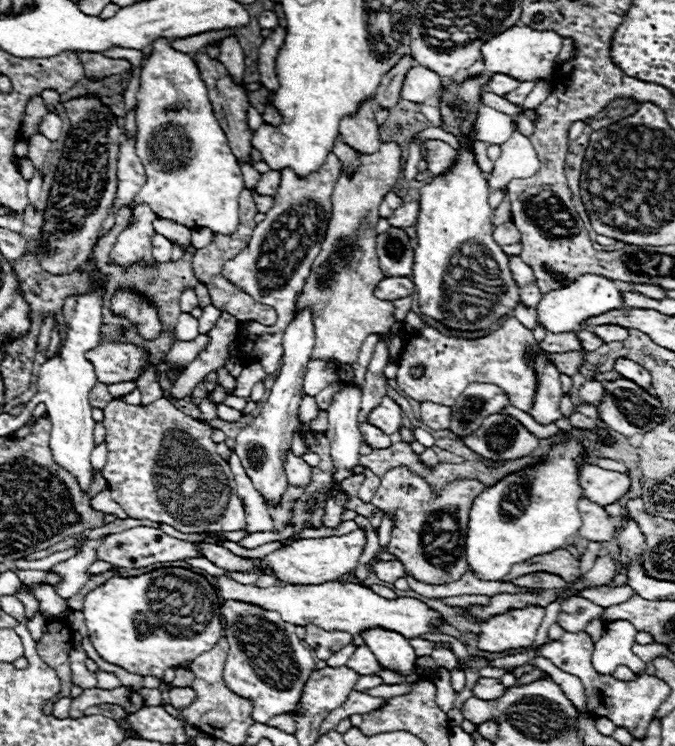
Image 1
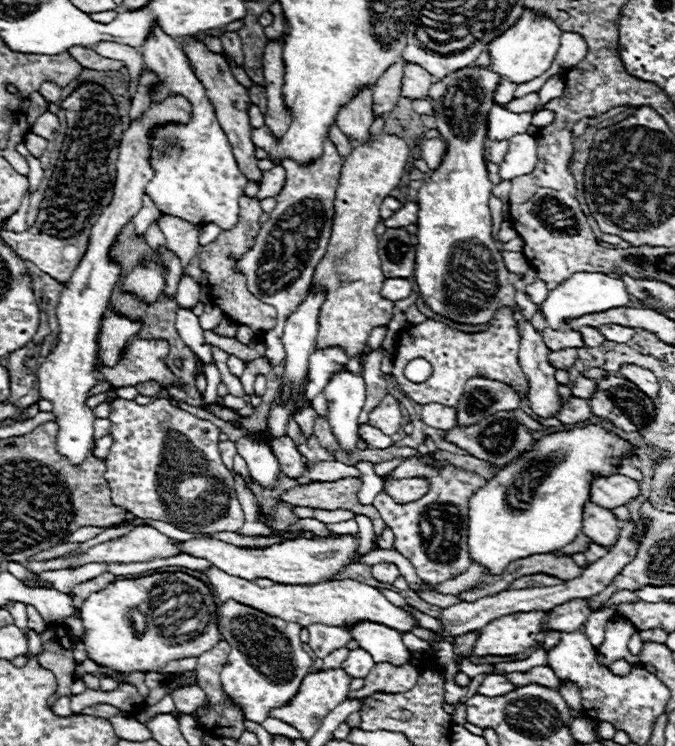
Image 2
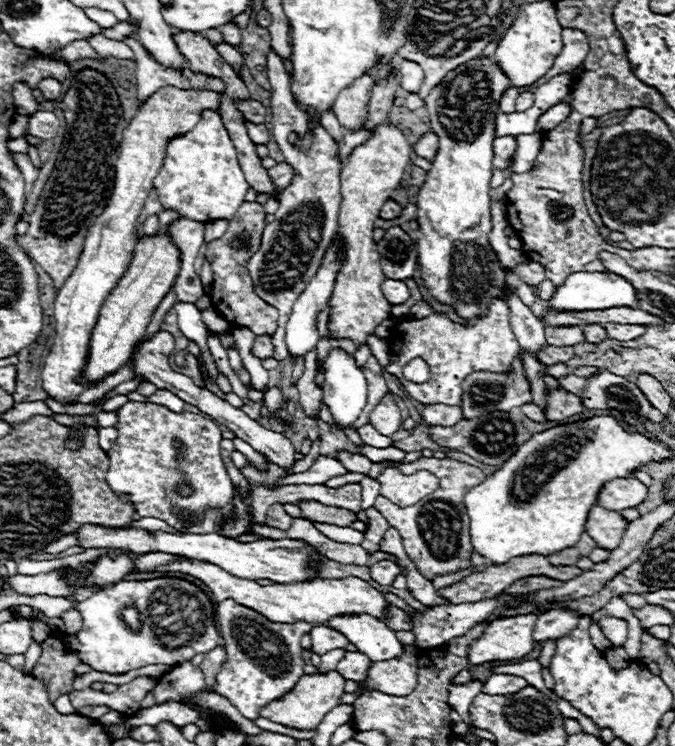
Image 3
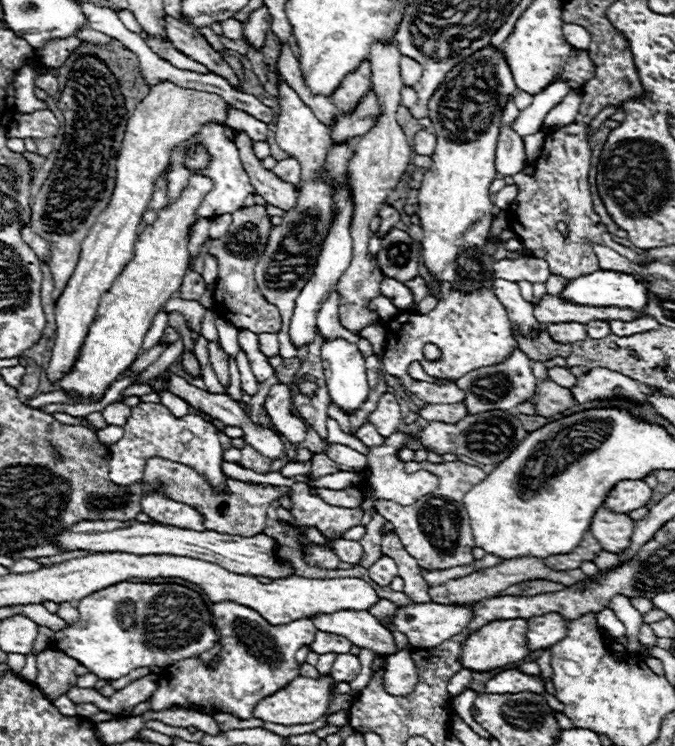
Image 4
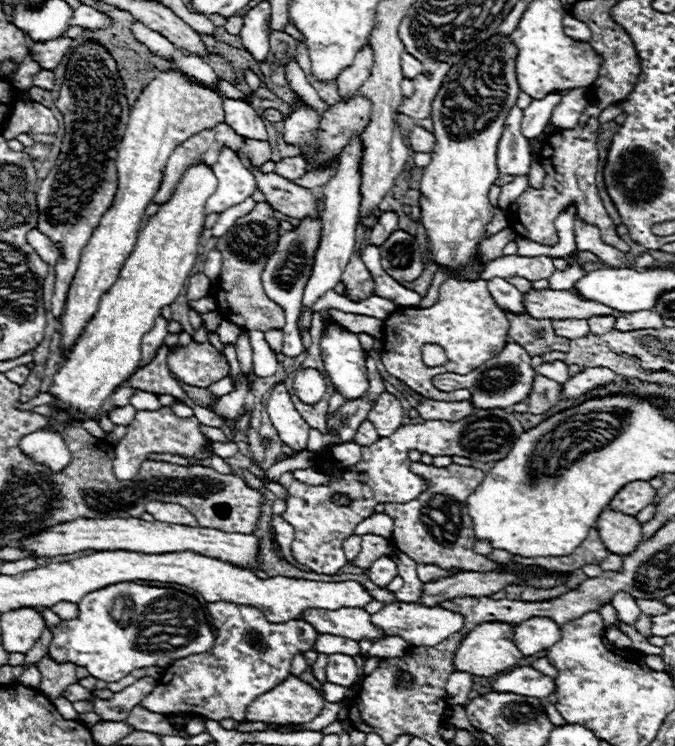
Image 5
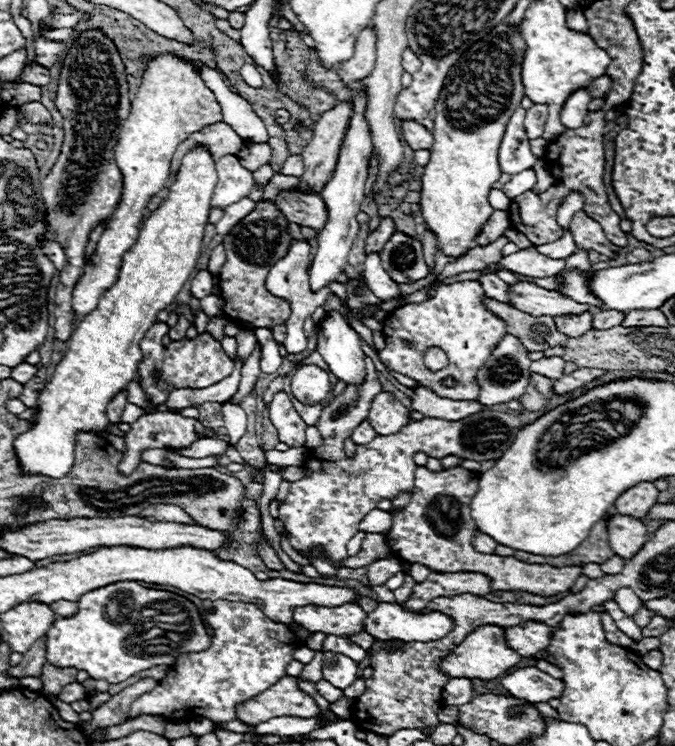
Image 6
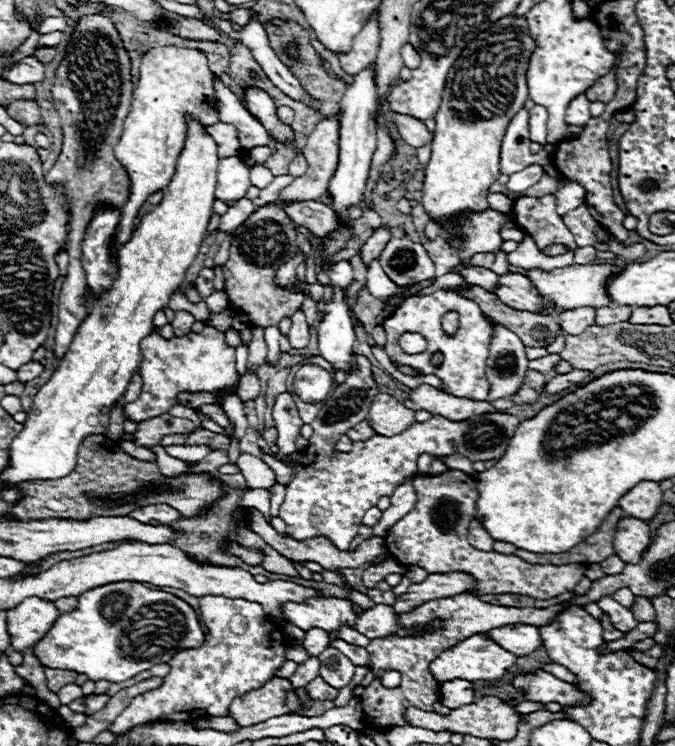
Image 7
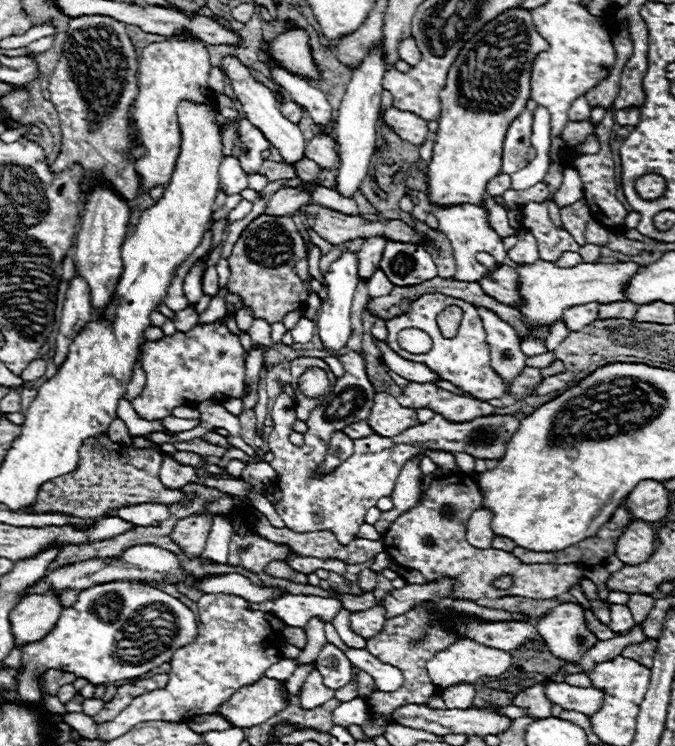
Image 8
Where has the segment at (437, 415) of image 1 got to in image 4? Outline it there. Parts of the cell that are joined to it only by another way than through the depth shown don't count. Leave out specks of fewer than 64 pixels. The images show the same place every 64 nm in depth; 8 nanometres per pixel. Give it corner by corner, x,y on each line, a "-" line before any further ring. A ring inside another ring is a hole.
458,402
458,404
426,404
424,408
420,408
418,414
428,422
438,420
438,422
454,424
454,422
462,420
468,414
468,410
466,410
464,402

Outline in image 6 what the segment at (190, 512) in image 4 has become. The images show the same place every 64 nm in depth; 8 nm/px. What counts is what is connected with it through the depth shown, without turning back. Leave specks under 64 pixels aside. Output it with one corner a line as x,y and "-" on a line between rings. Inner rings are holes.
151,504
147,506
138,516
142,518
152,516
156,522
194,524
194,520
192,520
190,516
186,516
186,512
182,512
182,508
178,508
178,506
166,506
166,504

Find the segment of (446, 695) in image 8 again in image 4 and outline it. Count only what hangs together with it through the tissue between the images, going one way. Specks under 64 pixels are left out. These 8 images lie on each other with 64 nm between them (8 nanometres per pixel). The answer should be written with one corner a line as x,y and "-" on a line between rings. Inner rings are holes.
462,668
460,672
456,672
456,674
448,680
448,692
450,692
450,696
454,698
454,696
462,694
466,688
470,688
470,682
472,682
472,672
470,672
470,670

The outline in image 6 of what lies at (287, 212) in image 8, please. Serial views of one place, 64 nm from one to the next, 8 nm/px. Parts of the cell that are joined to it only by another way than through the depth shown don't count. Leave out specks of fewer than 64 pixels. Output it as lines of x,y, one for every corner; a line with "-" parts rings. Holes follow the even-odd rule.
340,102
336,108
332,108
330,112
324,112
320,116
320,120
316,120
314,130
312,130
312,138
308,142
308,146
302,150
302,160
304,160
304,174
300,178
300,184
296,186
296,190
300,192
312,192
312,194
320,194
322,188
326,186
326,182
330,180
334,168
336,168
336,156
340,152
342,146
342,138
344,132
348,128
348,120
352,114
352,106
350,102

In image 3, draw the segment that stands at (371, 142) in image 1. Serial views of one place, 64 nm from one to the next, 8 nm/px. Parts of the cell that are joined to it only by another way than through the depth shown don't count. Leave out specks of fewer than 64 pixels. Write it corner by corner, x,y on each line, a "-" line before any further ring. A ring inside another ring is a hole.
364,74
356,78
356,82
350,88
344,88
338,98
334,100
334,114
338,116
338,122
344,128
360,128
366,120
366,104
370,100
368,90
374,86
374,80
370,74

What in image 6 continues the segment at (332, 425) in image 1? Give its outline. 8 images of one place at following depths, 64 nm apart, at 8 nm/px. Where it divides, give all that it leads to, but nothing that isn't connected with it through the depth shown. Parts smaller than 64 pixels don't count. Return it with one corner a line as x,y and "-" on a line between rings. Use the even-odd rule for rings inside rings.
328,312
320,322
318,352
328,364
330,372
344,382
364,380
364,352
360,350
360,336
346,322
340,312

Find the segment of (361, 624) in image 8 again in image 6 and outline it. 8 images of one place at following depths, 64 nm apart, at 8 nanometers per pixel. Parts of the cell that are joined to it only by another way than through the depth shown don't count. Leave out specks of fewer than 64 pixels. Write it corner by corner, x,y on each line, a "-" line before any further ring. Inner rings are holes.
380,602
376,610
368,612
364,620
364,632
376,640
404,640
404,642
428,642
446,636
452,630
452,620
446,614
430,612
420,616
408,612
398,604

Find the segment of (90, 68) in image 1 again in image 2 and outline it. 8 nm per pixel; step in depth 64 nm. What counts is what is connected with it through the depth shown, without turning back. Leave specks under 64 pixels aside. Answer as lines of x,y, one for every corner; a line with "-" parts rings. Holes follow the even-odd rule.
72,46
68,50
68,54
78,60
78,64
86,66
86,68
92,68
92,70
118,70
122,68
124,64
118,62
118,60
110,60
110,58
102,58
100,54
96,54
94,50
90,48
84,48
84,46

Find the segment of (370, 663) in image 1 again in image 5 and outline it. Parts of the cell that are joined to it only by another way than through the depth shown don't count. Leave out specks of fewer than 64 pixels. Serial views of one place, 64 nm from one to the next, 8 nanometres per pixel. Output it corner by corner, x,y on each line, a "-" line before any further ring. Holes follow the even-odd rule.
330,654
326,666
326,680
338,686
350,688
358,678
358,668
352,656
346,654

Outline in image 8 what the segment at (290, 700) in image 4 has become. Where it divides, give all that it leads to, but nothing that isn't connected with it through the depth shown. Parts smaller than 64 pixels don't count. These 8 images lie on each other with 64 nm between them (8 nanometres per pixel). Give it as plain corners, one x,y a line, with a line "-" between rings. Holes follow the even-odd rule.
262,678
254,684
248,684
236,690
230,696
230,700
226,700
218,708
218,714
226,718
232,726
248,724
248,726
238,726
238,728
252,728
252,726
264,724
268,718
282,712
286,706
288,704
282,698
278,680

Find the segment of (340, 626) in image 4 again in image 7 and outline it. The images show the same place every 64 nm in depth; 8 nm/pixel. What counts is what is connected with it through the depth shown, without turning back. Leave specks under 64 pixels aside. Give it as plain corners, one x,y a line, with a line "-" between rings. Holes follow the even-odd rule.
308,598
304,602
286,602
282,604
282,612
286,622
308,630
312,626
324,630
338,630
342,622
350,622
354,626
356,612
352,610
350,600
340,598

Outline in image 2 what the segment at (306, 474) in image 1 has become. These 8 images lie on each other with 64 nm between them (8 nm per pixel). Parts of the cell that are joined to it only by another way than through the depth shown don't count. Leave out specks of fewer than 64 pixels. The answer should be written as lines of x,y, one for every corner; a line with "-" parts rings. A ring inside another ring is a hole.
282,436
282,438
272,438
270,442
270,448
274,452
274,456
278,458
278,464
280,464
280,470
290,476
290,478
298,478
306,466
302,462
302,456
298,454
294,442
290,436

